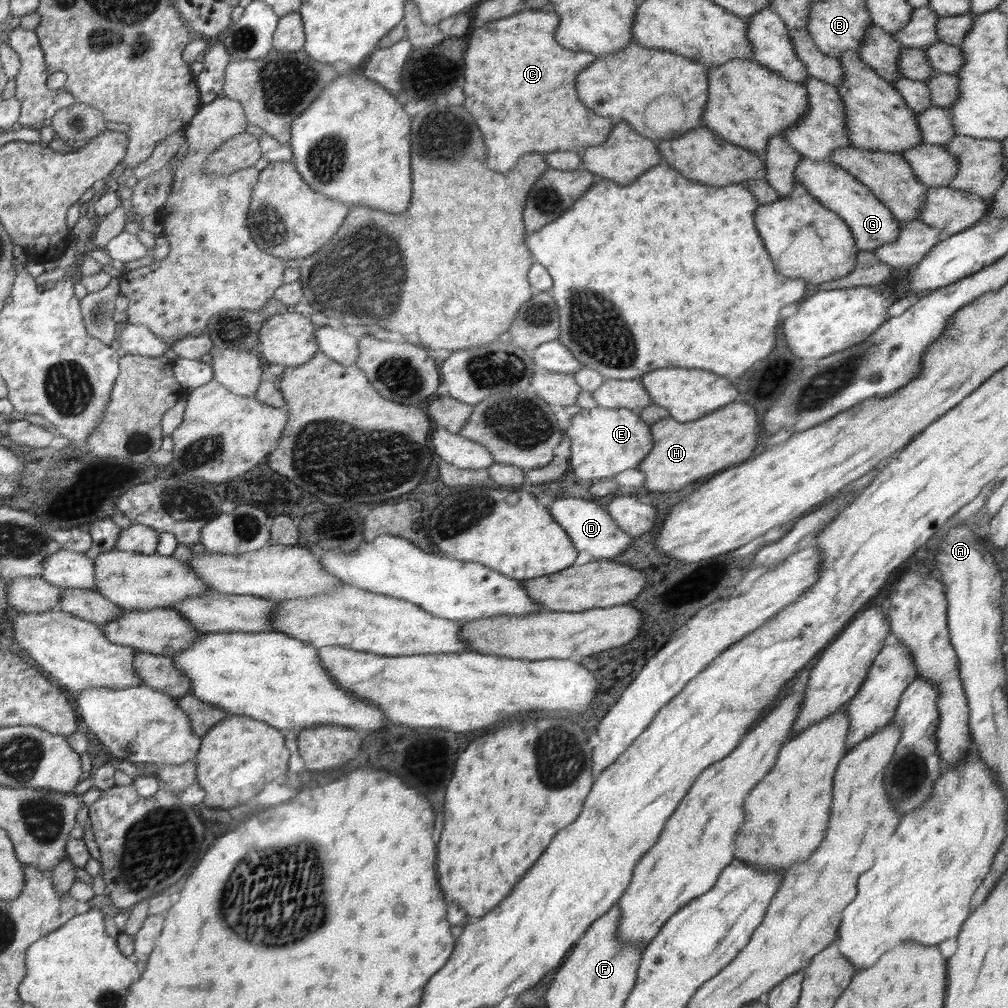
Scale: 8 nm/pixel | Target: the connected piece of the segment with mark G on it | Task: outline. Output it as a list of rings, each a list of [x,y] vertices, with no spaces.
[[[804,157],[796,165],[794,176],[822,206],[844,219],[860,250],[873,251],[898,238],[900,221],[895,218],[892,211],[884,206],[865,184],[831,160],[815,161]]]

